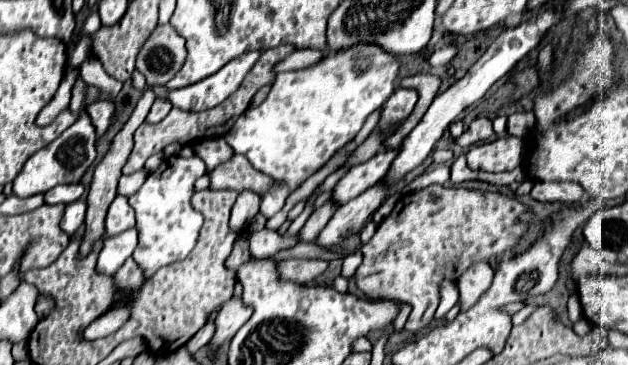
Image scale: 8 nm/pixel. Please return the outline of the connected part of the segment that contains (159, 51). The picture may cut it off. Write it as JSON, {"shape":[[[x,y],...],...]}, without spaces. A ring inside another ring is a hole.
{"shape":[[[157,26],[137,58],[137,70],[145,74],[147,84],[165,86],[185,64],[185,38],[171,26]]]}

